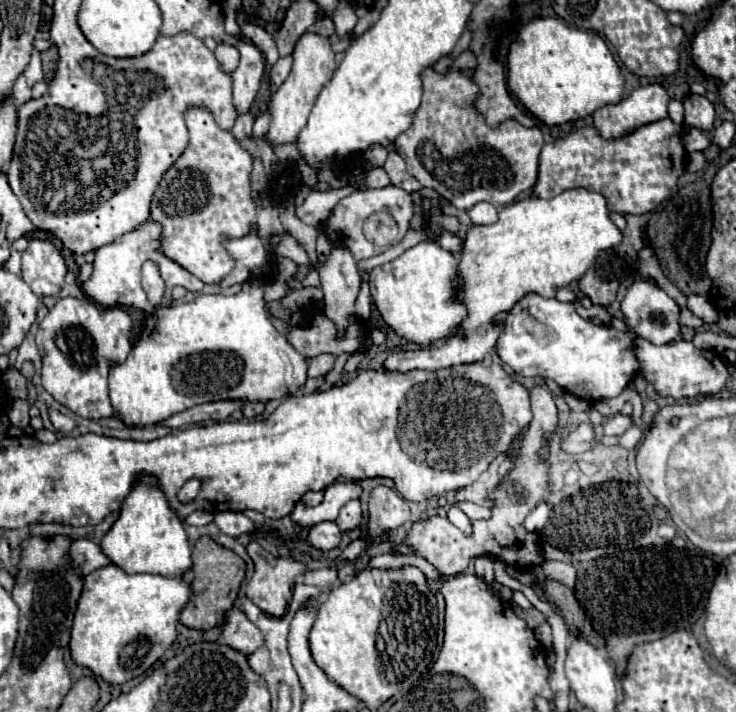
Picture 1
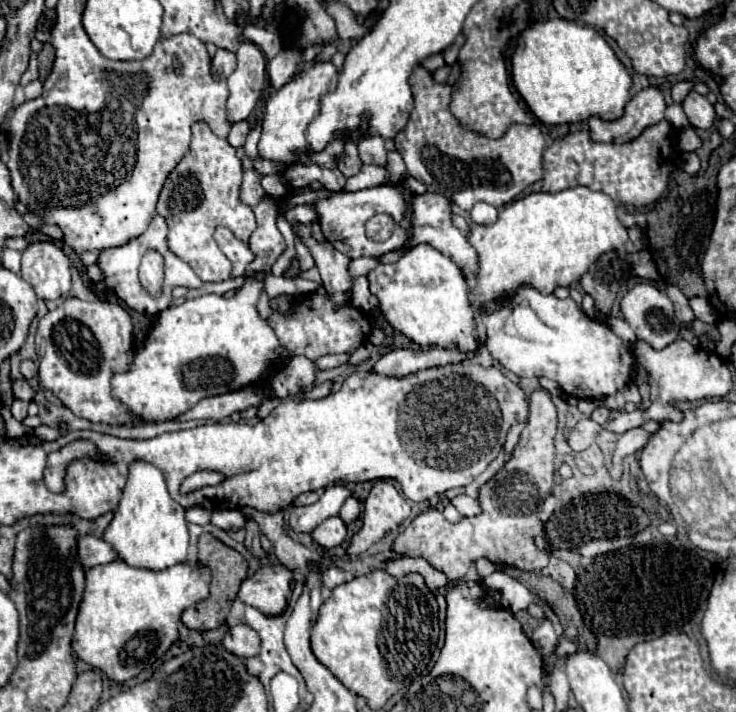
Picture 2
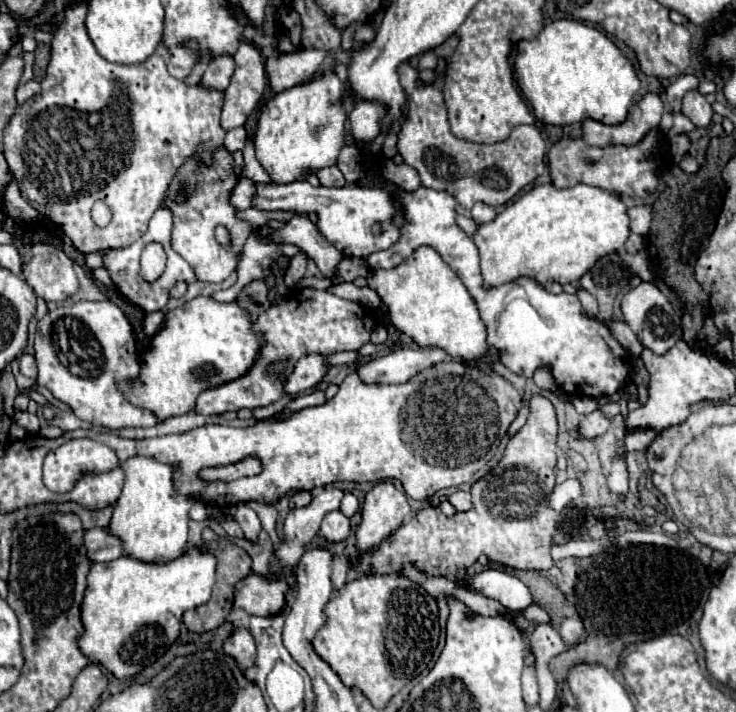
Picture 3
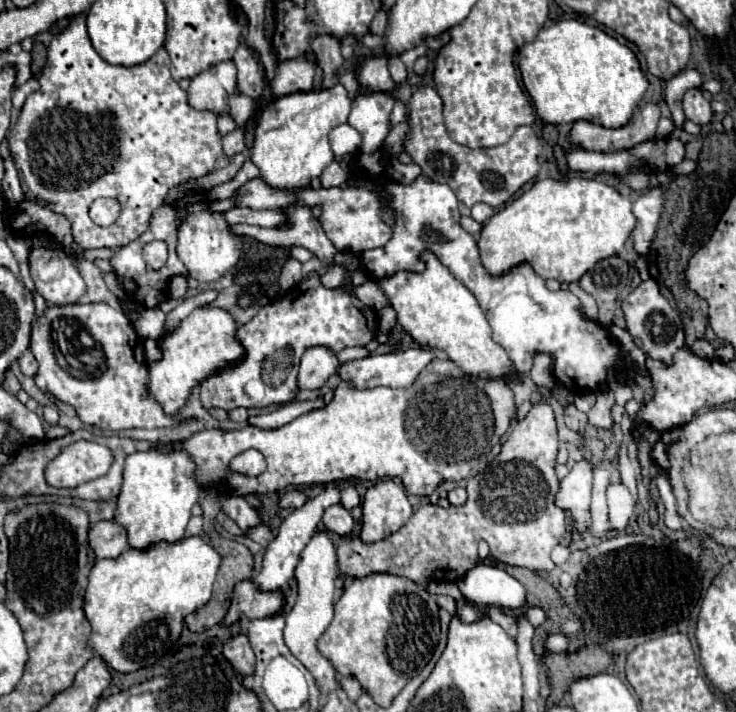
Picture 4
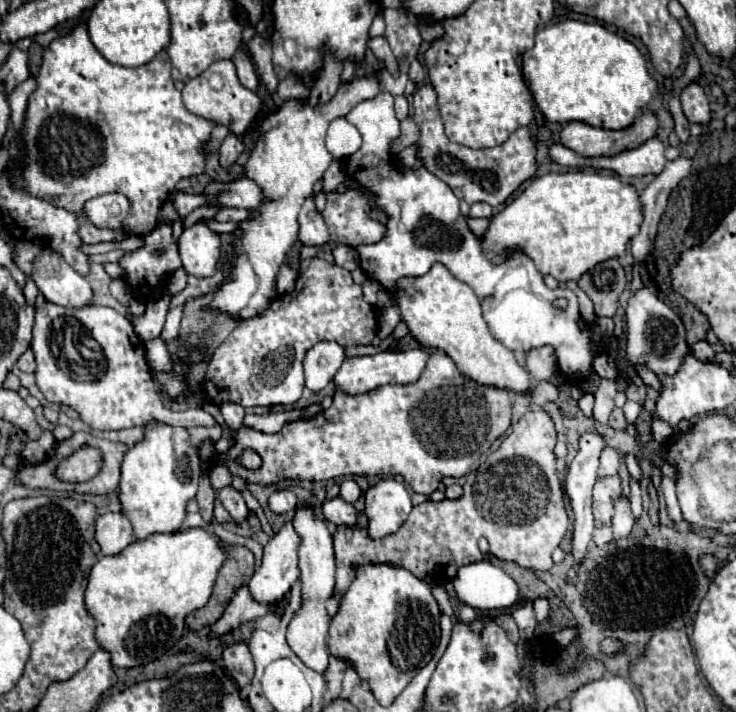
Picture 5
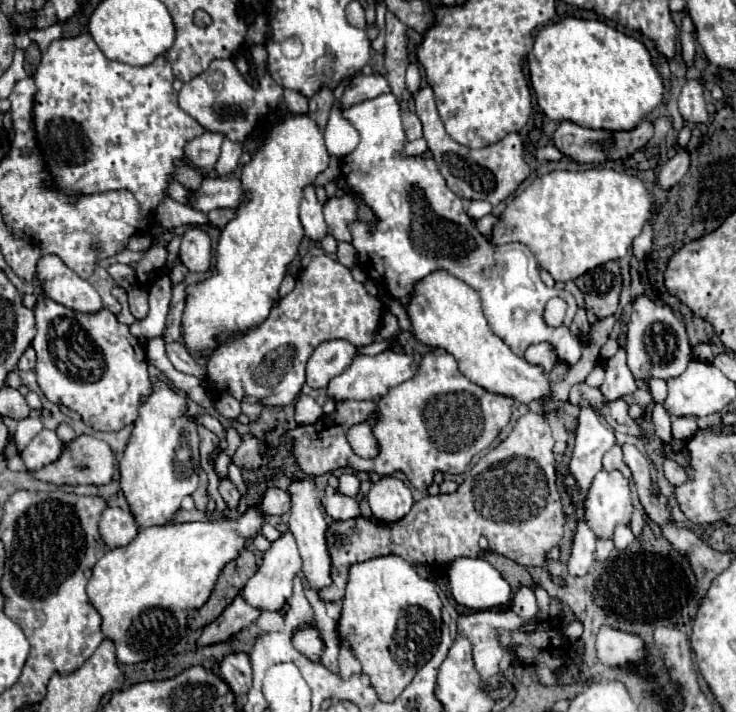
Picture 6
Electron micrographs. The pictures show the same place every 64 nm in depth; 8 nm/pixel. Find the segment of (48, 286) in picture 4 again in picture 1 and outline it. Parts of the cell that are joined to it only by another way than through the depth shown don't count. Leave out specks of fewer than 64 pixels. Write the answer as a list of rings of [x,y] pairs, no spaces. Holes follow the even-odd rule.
[[[30,240],[22,252],[22,278],[38,298],[56,296],[66,284],[66,272],[62,254],[48,240]]]

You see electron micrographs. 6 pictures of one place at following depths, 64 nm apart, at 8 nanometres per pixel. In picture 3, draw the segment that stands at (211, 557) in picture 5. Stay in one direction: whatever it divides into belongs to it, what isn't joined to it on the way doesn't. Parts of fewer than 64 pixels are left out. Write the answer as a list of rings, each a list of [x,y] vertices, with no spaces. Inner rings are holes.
[[[202,546],[186,548],[178,558],[160,564],[140,562],[130,556],[120,556],[110,562],[92,564],[88,572],[88,588],[82,602],[84,634],[78,640],[80,650],[90,660],[108,668],[116,678],[128,678],[138,674],[146,666],[152,666],[178,638],[182,626],[182,614],[210,600],[214,574],[216,574],[216,556]]]

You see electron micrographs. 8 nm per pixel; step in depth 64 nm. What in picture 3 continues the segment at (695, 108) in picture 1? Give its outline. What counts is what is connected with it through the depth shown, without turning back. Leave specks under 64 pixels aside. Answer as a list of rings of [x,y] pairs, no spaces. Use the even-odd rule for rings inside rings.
[[[690,90],[682,102],[682,114],[688,116],[700,128],[700,126],[708,126],[712,122],[714,110],[698,90]]]

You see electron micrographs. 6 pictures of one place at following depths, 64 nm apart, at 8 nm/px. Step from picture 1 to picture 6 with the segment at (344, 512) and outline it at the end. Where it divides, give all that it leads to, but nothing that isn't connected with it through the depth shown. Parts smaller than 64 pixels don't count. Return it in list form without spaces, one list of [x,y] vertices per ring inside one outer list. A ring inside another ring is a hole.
[[[346,472],[346,474],[342,474],[342,476],[338,478],[338,490],[340,490],[342,494],[354,498],[354,496],[358,494],[358,490],[360,490],[360,480],[358,480],[354,474]]]

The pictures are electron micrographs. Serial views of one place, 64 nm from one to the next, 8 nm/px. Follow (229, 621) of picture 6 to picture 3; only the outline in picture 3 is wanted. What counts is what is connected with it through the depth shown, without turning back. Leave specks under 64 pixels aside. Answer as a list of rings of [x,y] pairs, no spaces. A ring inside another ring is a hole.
[[[250,574],[236,586],[234,608],[242,608],[248,614],[278,614],[285,606],[286,582],[280,578],[266,578]]]

